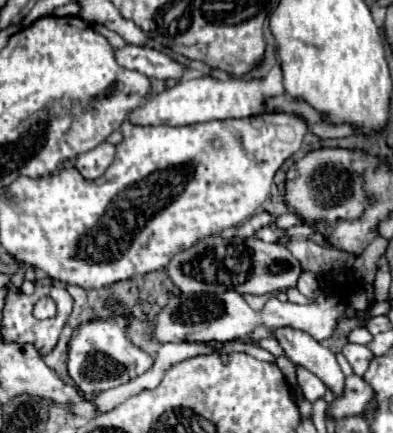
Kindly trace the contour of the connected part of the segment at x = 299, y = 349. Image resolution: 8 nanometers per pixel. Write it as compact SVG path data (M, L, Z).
M290 327L276 329L276 339L292 363L312 371L334 393L334 397L342 397L344 373L330 349L322 347L306 331Z

